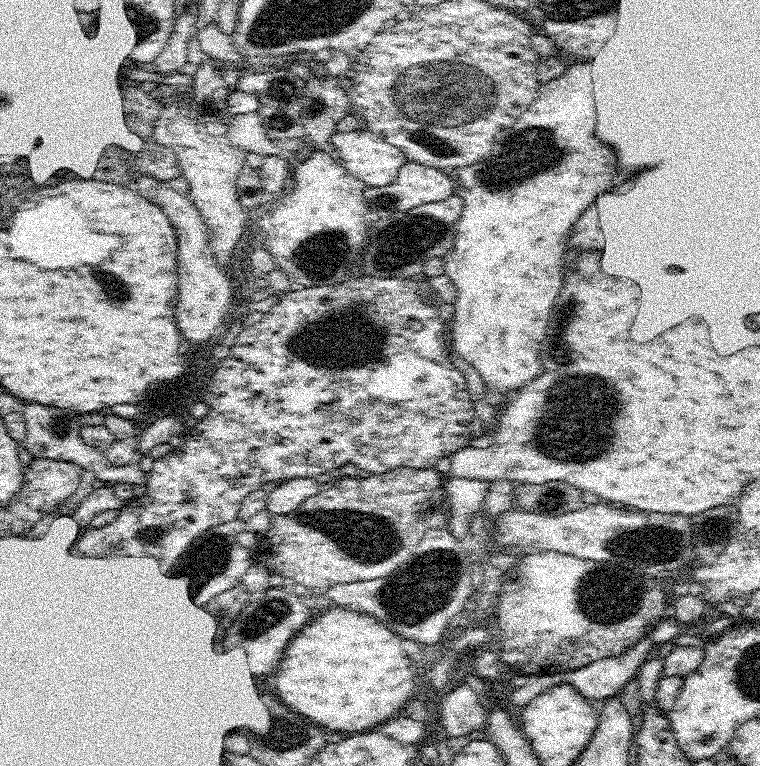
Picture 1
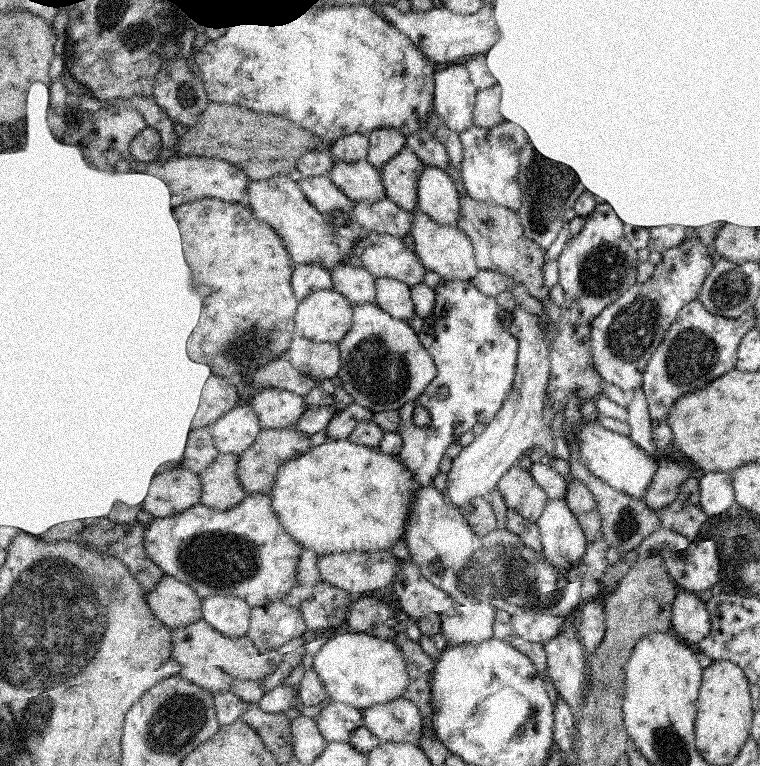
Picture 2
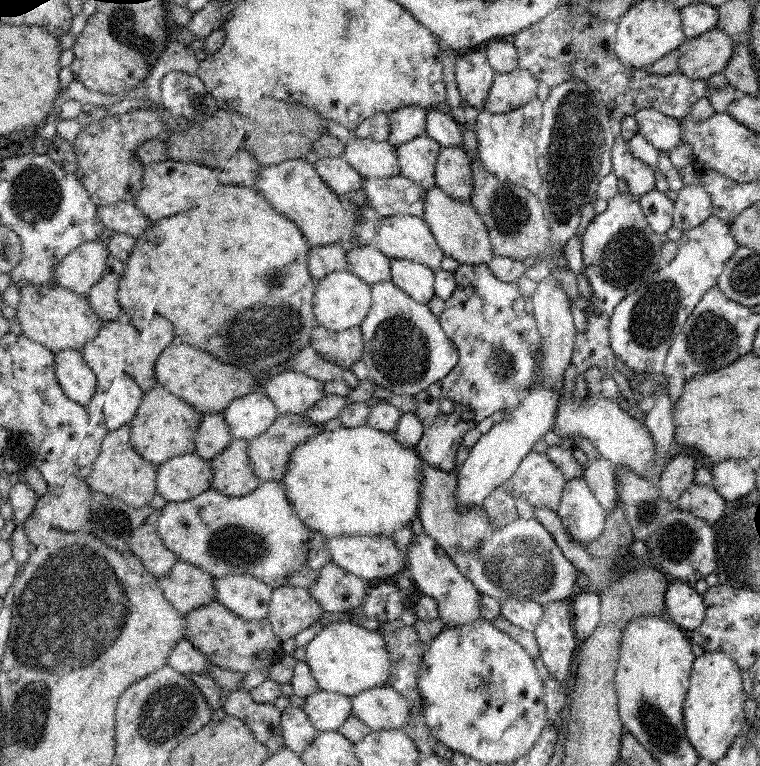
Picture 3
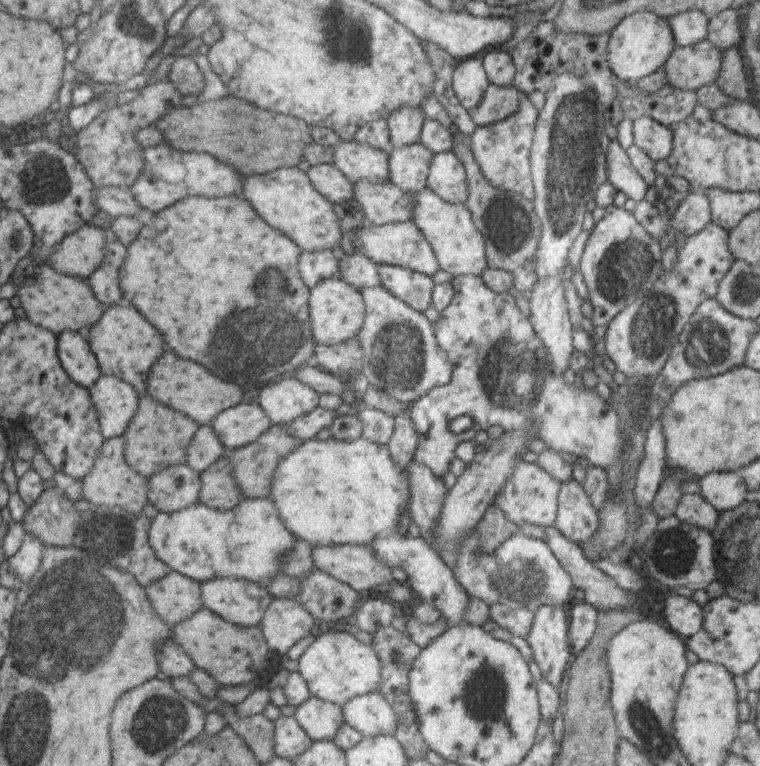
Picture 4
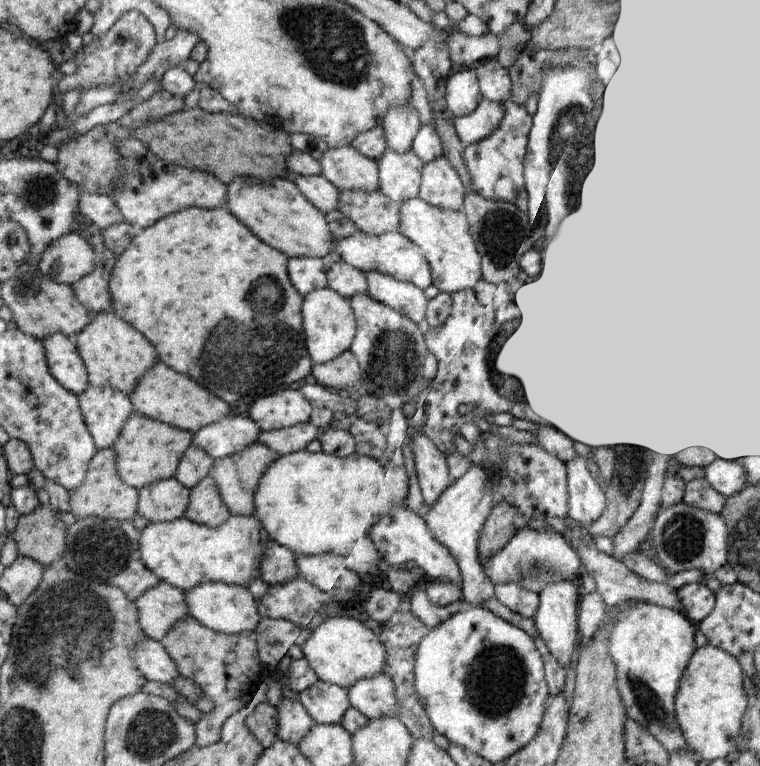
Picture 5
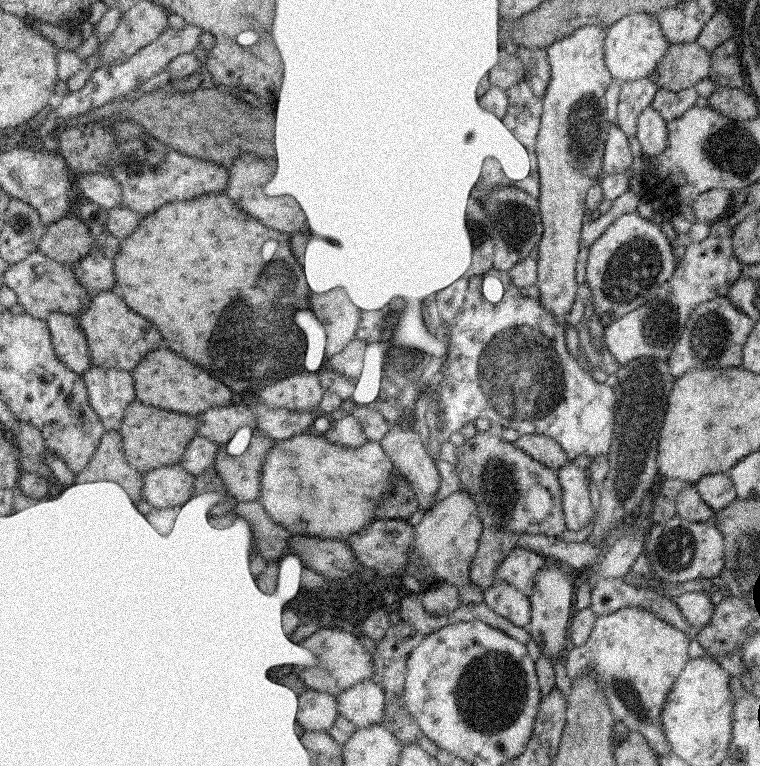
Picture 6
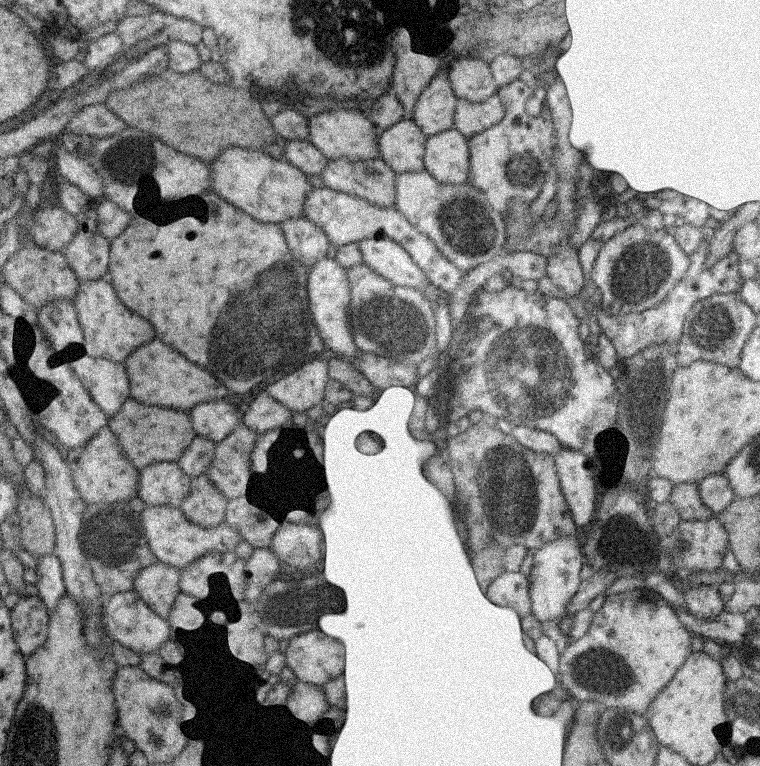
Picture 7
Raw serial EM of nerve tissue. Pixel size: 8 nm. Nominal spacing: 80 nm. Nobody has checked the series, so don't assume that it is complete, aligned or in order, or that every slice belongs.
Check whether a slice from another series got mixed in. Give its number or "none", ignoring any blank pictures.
1

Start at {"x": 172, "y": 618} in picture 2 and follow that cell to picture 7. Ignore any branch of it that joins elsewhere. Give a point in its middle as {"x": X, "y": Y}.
{"x": 159, "y": 585}

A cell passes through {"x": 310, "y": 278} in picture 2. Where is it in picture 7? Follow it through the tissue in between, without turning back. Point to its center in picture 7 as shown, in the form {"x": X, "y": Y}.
{"x": 309, "y": 244}

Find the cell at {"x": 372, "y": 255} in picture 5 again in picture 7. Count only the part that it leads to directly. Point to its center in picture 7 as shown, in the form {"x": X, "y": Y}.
{"x": 345, "y": 219}

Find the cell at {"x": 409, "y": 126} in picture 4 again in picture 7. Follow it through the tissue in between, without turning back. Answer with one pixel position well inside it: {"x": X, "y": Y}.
{"x": 417, "y": 63}

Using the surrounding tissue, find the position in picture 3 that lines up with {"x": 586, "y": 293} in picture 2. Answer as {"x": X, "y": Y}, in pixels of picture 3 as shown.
{"x": 604, "y": 279}

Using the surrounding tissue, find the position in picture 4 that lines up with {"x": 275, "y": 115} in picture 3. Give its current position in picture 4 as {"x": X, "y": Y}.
{"x": 270, "y": 126}

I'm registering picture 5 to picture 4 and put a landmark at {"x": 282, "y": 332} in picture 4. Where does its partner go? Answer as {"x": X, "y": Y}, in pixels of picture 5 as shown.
{"x": 274, "y": 345}

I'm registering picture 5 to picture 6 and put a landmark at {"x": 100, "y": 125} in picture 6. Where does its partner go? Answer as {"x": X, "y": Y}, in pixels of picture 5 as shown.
{"x": 92, "y": 138}

